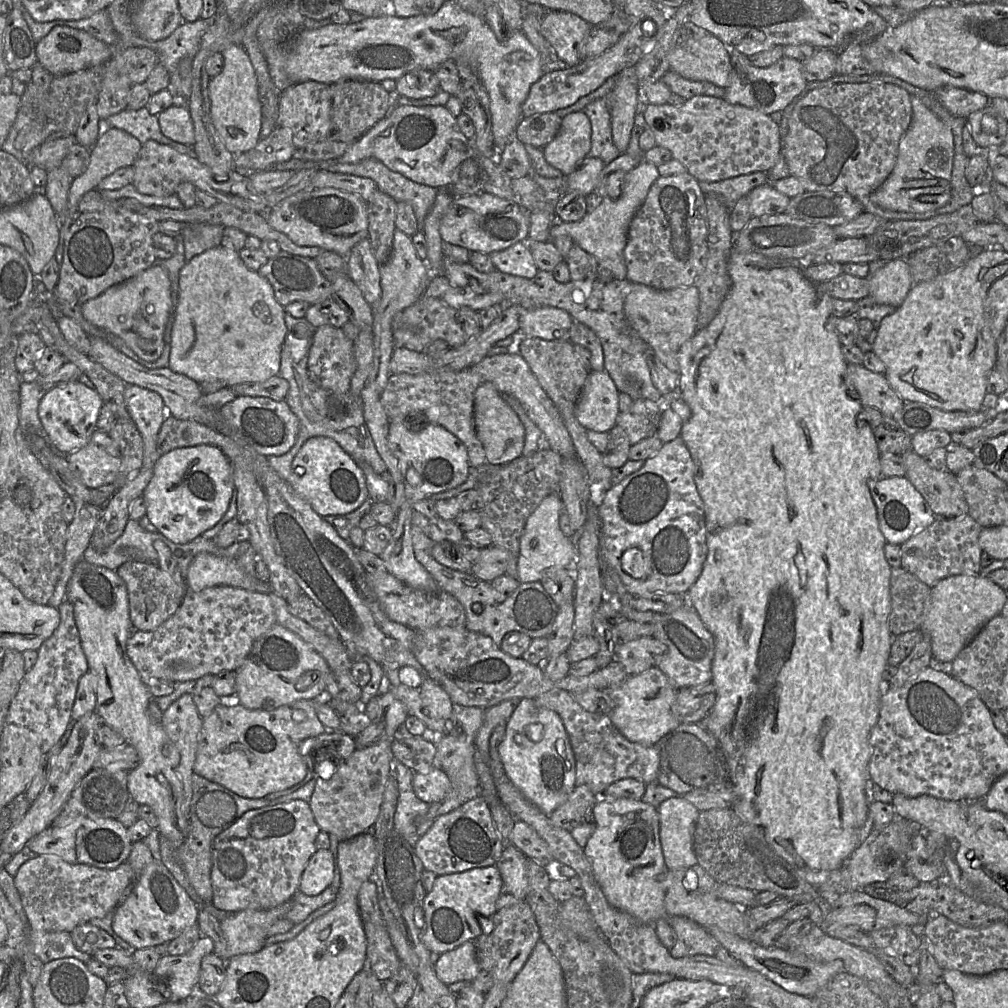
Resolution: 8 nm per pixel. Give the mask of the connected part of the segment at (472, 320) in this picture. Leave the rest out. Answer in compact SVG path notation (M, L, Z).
M424 294L398 313L392 321L394 347L404 347L417 352L425 352L427 346L436 339L444 340L450 348L461 346L481 330L476 311L469 307L453 307Z

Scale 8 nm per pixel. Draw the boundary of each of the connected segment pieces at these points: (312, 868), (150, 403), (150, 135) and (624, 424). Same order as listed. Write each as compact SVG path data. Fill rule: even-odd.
M317 850L301 876L299 890L307 896L319 895L331 886L334 875L334 857L331 850Z
M131 384L125 386L124 399L126 410L143 440L142 466L154 467L161 456L157 436L167 418L164 402L158 393Z
M147 107L138 110L124 109L105 120L100 119L100 135L104 128L112 127L128 132L137 138L141 144L154 140L174 148L174 141L161 132L158 116L151 114Z
M648 399L633 400L627 412L618 414L616 424L626 431L631 445L634 445L644 438L657 435L662 410L662 403Z

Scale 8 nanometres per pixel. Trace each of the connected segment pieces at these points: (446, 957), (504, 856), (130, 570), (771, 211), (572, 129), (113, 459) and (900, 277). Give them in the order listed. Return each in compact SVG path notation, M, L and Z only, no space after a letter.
M467 941L454 950L439 954L435 965L438 978L446 985L459 981L472 982L480 970L474 941Z
M511 843L505 845L495 864L502 878L502 888L496 902L497 910L526 899L528 892L526 863L527 857L522 851Z
M128 561L123 563L116 572L124 580L127 587L129 614L134 630L155 630L179 609L183 600L181 588L167 572L156 564Z
M769 182L754 188L747 198L752 217L782 214L791 199L777 191Z
M575 111L562 118L554 139L544 148L546 161L568 175L585 160L591 148L591 124L583 111Z
M95 430L89 442L67 455L70 468L89 489L111 484L121 466L120 450L109 434Z
M896 259L887 262L868 280L869 296L876 303L898 308L906 299L912 288L912 278L907 259Z

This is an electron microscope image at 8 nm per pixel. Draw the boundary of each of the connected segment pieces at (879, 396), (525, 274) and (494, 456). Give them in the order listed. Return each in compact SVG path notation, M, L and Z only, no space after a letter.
M848 363L847 375L857 398L864 407L875 407L892 418L905 401L892 389L884 374L873 372L864 365Z
M526 241L494 251L489 257L495 269L506 274L531 279L539 270Z
M489 381L482 382L474 394L474 424L478 439L490 464L506 464L522 455L525 428L516 412Z

